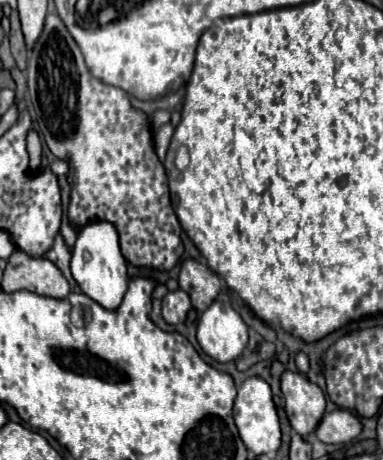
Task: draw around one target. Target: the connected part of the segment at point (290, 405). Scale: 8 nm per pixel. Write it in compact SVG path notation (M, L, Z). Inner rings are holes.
M284 371L280 375L280 389L292 429L296 429L304 439L308 439L316 429L320 417L324 415L326 397L322 389L298 371Z

